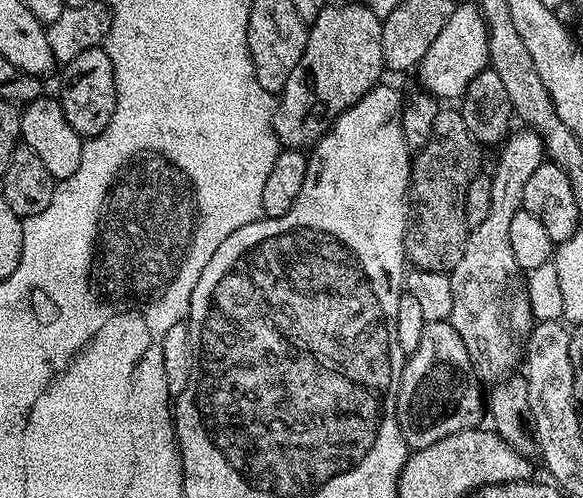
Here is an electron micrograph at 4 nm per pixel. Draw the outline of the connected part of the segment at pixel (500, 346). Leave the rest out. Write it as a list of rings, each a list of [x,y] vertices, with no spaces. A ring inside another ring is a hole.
[[[532,130],[521,131],[525,132],[514,131],[500,147],[501,157],[491,169],[491,211],[479,226],[471,229],[463,246],[463,258],[459,258],[449,276],[455,303],[448,321],[455,334],[463,338],[471,367],[482,382],[497,382],[510,375],[509,367],[519,360],[519,345],[533,331],[535,323],[526,277],[515,262],[515,254],[511,254],[510,231],[515,214],[522,211],[523,186],[527,186],[531,174],[546,163],[547,157],[541,135]]]

